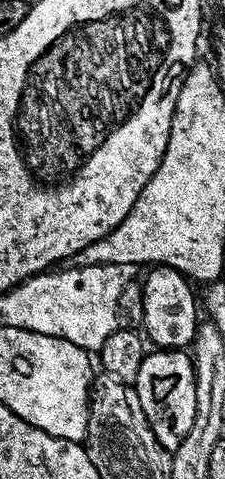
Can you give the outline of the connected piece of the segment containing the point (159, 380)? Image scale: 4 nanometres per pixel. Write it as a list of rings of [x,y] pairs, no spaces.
[[[165,351],[161,359],[150,354],[139,369],[137,395],[143,405],[143,413],[159,441],[171,453],[182,443],[195,419],[196,379],[193,358],[188,352]]]

